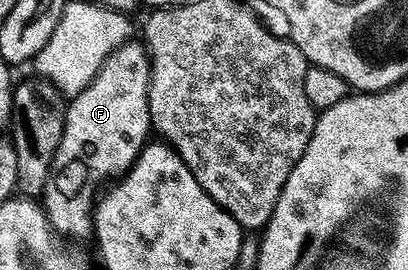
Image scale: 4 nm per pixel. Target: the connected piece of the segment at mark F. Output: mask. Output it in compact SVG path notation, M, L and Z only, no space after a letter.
M129 42L118 46L118 50L110 53L93 80L79 94L67 101L64 109L62 142L54 154L50 178L46 182L42 197L42 207L48 219L48 225L52 227L52 231L57 236L61 238L69 236L72 240L84 240L87 236L89 239L93 235L98 193L113 178L123 177L127 173L139 156L141 148L149 139L152 128L152 119L148 109L149 78L150 65L148 65L147 48L144 47L143 43Z

